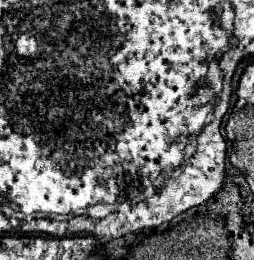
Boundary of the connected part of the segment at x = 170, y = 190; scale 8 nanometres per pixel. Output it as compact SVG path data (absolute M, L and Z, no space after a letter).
M225 80L223 94L221 94L221 100L219 100L221 106L215 108L215 112L213 112L215 118L201 130L199 140L197 140L197 152L195 152L195 156L191 156L191 160L181 168L181 172L175 178L171 178L165 186L161 186L157 190L159 192L157 196L145 200L145 204L133 206L127 214L113 212L107 218L93 220L93 222L87 216L75 216L71 222L59 222L59 226L51 226L51 222L47 218L41 218L41 220L33 220L31 222L31 232L45 232L45 234L51 234L51 236L69 236L69 234L89 232L101 244L107 244L109 240L121 238L125 234L153 230L163 223L171 222L181 212L185 212L185 210L189 210L193 206L198 206L201 202L207 202L209 198L213 198L223 188L225 178L227 178L225 172L227 144L226 139L221 134L220 128L221 122L223 122L223 114L227 112L227 106L229 106L229 100L231 100L231 82Z

